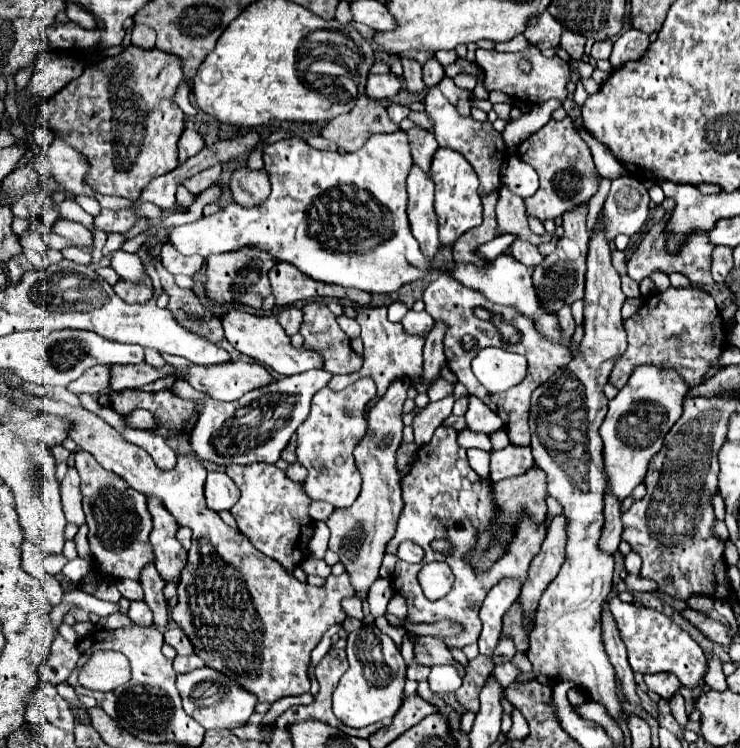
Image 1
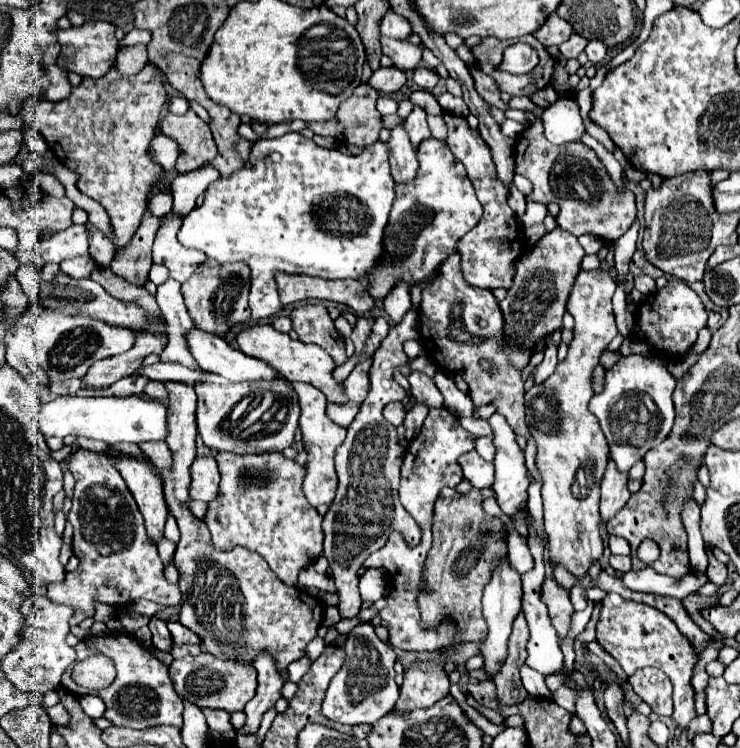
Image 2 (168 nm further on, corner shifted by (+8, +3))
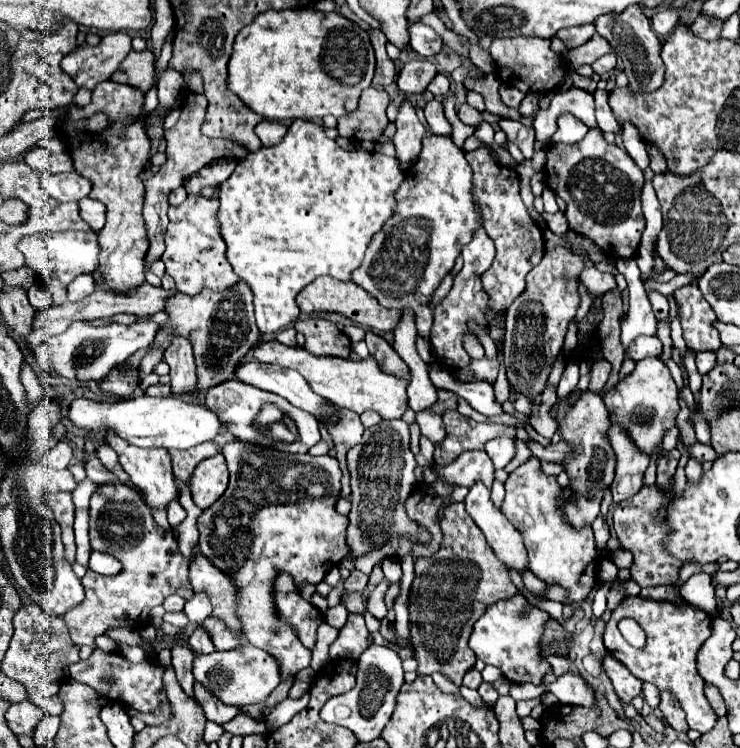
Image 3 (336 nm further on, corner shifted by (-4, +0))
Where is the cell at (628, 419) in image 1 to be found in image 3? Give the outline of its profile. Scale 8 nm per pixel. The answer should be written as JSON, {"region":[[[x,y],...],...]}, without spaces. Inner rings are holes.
{"region":[[[646,357],[636,363],[636,369],[620,379],[610,391],[604,395],[606,409],[610,413],[612,425],[618,425],[628,433],[632,443],[646,455],[662,443],[666,431],[676,427],[676,417],[680,413],[678,405],[678,387],[668,371],[668,367],[658,357]]]}

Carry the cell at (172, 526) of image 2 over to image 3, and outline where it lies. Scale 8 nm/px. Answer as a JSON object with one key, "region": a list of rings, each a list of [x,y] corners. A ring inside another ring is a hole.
{"region":[[[172,501],[170,509],[168,509],[168,521],[170,521],[170,525],[178,527],[184,519],[186,519],[186,509],[178,501]]]}

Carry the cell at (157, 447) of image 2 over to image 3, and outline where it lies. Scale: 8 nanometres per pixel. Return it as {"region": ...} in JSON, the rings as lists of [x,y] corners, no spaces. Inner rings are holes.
{"region":[[[208,441],[208,443],[200,443],[196,447],[190,447],[190,449],[184,449],[184,451],[168,451],[168,453],[172,457],[172,469],[174,469],[176,479],[182,481],[184,485],[190,485],[190,477],[192,477],[196,465],[202,459],[208,459],[208,457],[216,455],[218,445]]]}

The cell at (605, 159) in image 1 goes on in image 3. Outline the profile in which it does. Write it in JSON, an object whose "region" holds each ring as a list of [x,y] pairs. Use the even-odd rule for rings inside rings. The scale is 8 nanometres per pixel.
{"region":[[[562,113],[558,117],[558,131],[552,135],[552,143],[574,145],[574,143],[582,141],[586,133],[588,133],[588,127],[580,119],[576,119],[570,113]]]}

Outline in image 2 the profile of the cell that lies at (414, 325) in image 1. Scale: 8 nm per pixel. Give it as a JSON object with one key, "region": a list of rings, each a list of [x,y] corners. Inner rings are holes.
{"region":[[[410,310],[402,324],[390,328],[388,336],[382,340],[376,350],[370,366],[370,392],[364,400],[358,416],[348,426],[348,436],[336,448],[336,474],[338,474],[338,492],[336,498],[324,516],[324,556],[330,562],[332,578],[338,588],[338,610],[342,618],[354,618],[360,610],[360,592],[358,592],[358,568],[362,562],[376,550],[380,550],[390,532],[400,532],[410,548],[420,542],[420,528],[404,512],[404,506],[398,500],[398,482],[400,466],[404,462],[404,450],[398,444],[396,428],[382,416],[382,410],[388,402],[402,400],[402,388],[394,382],[392,372],[396,366],[408,364],[410,358],[402,350],[402,342],[410,338],[420,338],[418,334],[418,314]]]}

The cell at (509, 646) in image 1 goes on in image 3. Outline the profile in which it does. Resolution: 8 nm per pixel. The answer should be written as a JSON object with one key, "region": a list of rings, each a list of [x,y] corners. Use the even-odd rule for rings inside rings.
{"region":[[[476,483],[470,487],[464,503],[468,515],[482,529],[496,557],[508,569],[514,569],[518,575],[522,575],[522,571],[528,567],[528,555],[522,543],[522,535],[512,527],[512,523],[508,523],[504,513],[494,507],[490,491],[482,483]]]}

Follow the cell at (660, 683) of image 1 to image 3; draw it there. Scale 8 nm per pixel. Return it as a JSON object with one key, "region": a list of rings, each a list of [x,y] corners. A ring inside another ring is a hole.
{"region":[[[660,691],[660,707],[658,709],[662,711],[662,715],[670,727],[674,727],[676,731],[688,731],[684,711],[682,711],[678,699],[670,691]]]}

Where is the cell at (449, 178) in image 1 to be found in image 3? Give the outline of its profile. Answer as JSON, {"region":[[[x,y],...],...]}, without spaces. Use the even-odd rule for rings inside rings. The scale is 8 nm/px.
{"region":[[[426,133],[422,139],[422,153],[418,161],[406,171],[406,179],[396,191],[396,215],[388,219],[384,231],[374,235],[368,255],[364,257],[362,265],[352,273],[352,281],[364,287],[370,295],[374,295],[380,305],[402,309],[408,307],[416,315],[418,335],[430,341],[430,327],[432,327],[432,311],[426,307],[430,295],[436,291],[440,281],[450,273],[454,267],[456,257],[460,255],[462,247],[472,241],[474,229],[482,227],[482,215],[474,201],[474,183],[472,183],[472,167],[468,165],[464,151],[448,135],[432,135]]]}

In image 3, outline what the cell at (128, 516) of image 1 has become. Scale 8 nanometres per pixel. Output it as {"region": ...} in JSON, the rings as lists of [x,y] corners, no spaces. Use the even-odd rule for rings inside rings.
{"region":[[[120,479],[114,483],[102,483],[98,485],[96,493],[90,497],[90,545],[94,551],[104,551],[114,555],[122,563],[122,571],[116,575],[100,575],[94,571],[86,571],[82,577],[82,585],[86,589],[86,597],[82,603],[74,605],[72,609],[66,611],[64,621],[70,629],[72,641],[76,645],[94,645],[94,637],[102,635],[110,627],[146,627],[148,623],[148,613],[152,607],[162,605],[162,601],[168,595],[180,595],[186,601],[192,599],[194,591],[188,583],[188,561],[180,555],[176,537],[168,531],[164,531],[152,517],[152,509],[144,503],[140,493]]]}

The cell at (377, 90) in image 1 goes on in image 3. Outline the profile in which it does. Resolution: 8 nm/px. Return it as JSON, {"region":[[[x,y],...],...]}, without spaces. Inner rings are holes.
{"region":[[[418,59],[418,61],[408,61],[402,71],[398,73],[398,89],[406,95],[414,95],[414,93],[424,93],[428,83],[434,79],[434,75],[438,73],[436,65],[428,59]]]}

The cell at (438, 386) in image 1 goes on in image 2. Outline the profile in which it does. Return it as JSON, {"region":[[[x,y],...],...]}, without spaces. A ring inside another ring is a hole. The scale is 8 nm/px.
{"region":[[[418,404],[412,410],[408,410],[406,420],[404,420],[406,440],[412,440],[412,438],[416,438],[420,434],[420,428],[422,428],[422,422],[424,422],[426,414],[428,414],[428,408],[424,408],[424,404]]]}

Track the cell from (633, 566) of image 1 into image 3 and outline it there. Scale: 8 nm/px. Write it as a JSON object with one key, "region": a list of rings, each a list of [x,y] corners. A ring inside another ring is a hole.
{"region":[[[618,549],[618,551],[614,551],[612,555],[610,555],[610,559],[616,563],[616,567],[620,567],[620,569],[630,569],[632,567],[632,553],[628,551],[628,549]]]}

